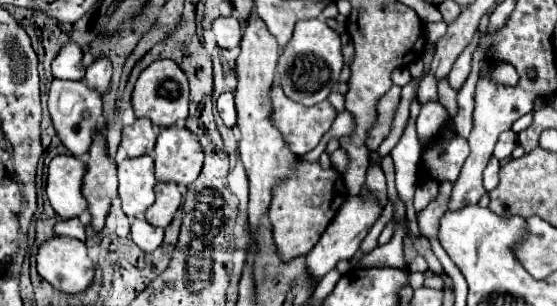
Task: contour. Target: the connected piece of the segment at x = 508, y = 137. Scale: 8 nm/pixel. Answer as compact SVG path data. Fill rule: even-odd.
M504 131L500 136L494 148L494 157L498 161L506 159L512 155L516 149L516 133L514 131Z

